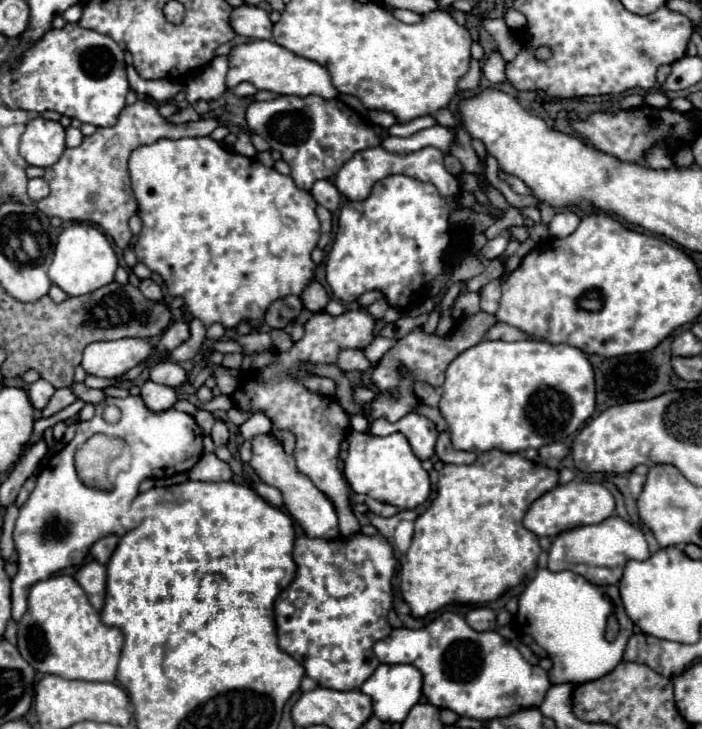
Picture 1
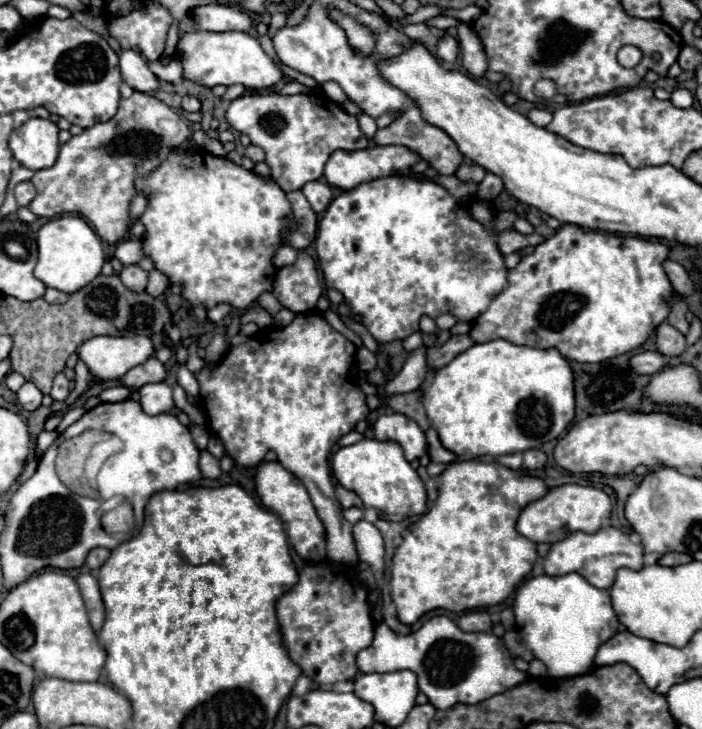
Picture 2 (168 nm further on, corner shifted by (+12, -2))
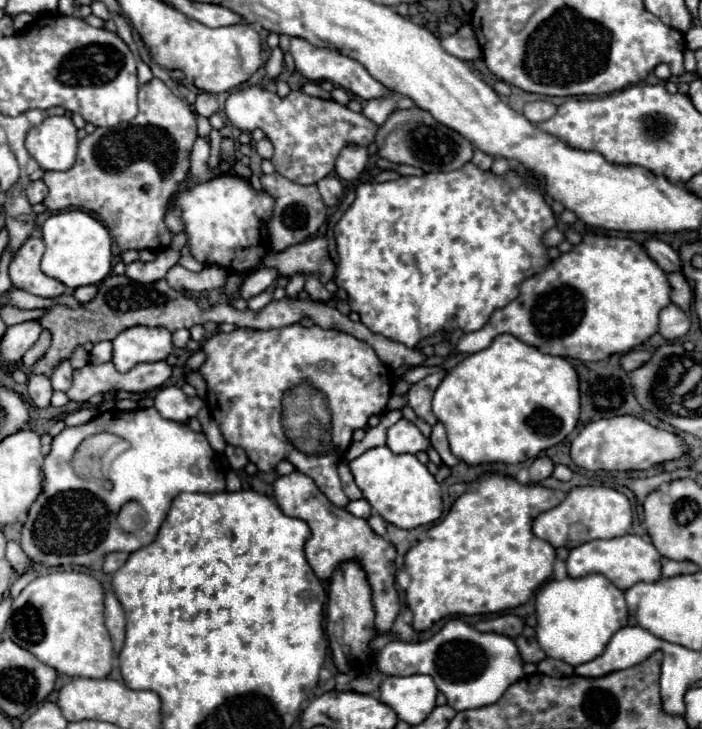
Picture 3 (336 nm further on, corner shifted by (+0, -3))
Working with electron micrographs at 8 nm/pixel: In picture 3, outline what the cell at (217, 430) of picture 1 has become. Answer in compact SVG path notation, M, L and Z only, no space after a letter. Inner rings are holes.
M226 445L226 451L224 451L224 455L226 455L226 459L228 459L228 463L230 463L230 467L232 467L234 471L240 471L240 469L244 469L244 467L246 467L246 463L248 463L246 451L244 451L242 447Z

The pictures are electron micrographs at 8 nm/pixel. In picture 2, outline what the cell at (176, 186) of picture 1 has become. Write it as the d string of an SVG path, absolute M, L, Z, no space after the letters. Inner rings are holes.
M172 148L166 156L164 162L160 162L158 168L154 168L148 176L140 176L134 184L134 188L138 190L138 194L146 196L148 198L148 206L144 210L144 214L140 216L140 222L144 224L146 232L144 232L144 238L142 238L142 252L146 258L150 258L154 262L154 268L160 270L162 274L168 276L170 284L178 284L182 286L182 296L192 304L202 304L206 308L214 308L216 304L230 304L232 308L236 310L244 310L248 306L252 306L258 296L262 292L272 292L272 286L274 286L274 276L276 276L276 268L272 264L272 258L274 254L278 252L280 246L286 244L286 238L284 238L284 232L292 232L298 228L294 216L292 216L292 206L286 198L286 194L280 190L280 186L270 178L270 176L260 176L252 170L246 170L226 158L220 158L220 156L212 156L208 152L202 152L202 150L188 150L188 148Z

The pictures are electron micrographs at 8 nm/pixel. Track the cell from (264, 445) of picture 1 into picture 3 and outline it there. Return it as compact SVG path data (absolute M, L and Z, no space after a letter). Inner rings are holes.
M300 471L278 477L274 481L274 495L276 495L278 507L288 517L302 519L310 525L312 537L306 541L304 549L306 549L306 559L318 579L328 581L332 577L332 573L338 569L338 565L344 561L350 561L350 559L354 559L362 567L362 571L366 573L366 579L372 587L372 599L374 599L374 609L376 609L376 629L380 633L388 633L396 615L400 613L398 591L394 587L394 575L392 575L392 565L396 559L394 545L390 541L386 541L384 537L376 535L370 529L370 525L366 523L366 519L358 519L352 513L348 513L346 509L332 505L326 499L326 495L316 487L316 483Z

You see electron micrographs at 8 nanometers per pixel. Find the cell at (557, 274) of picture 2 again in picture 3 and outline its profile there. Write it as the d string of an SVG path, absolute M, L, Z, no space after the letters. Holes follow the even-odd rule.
M584 235L580 245L568 253L562 253L562 257L552 261L542 273L528 277L520 287L520 295L504 309L498 309L482 329L462 335L456 349L470 355L486 349L494 337L510 333L548 355L572 357L580 361L602 361L610 355L628 353L636 345L650 339L658 331L658 313L668 303L670 285L666 273L648 257L648 253L644 253L642 245L622 237Z

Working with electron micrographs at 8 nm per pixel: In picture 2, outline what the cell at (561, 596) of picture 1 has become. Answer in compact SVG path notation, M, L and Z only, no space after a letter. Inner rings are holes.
M580 574L532 576L522 582L514 596L516 630L532 654L546 664L550 678L574 678L594 668L598 648L618 632L610 592L594 588Z

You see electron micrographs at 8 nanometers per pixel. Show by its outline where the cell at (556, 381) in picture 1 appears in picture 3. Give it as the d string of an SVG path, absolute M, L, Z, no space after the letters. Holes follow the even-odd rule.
M500 335L488 349L468 355L444 377L434 393L432 411L444 423L450 451L460 461L468 465L522 463L558 445L576 427L580 413L578 375L566 359L540 353L536 347L524 345L512 335Z

